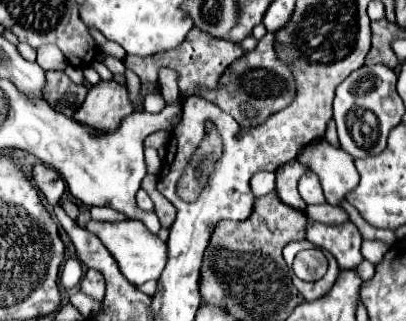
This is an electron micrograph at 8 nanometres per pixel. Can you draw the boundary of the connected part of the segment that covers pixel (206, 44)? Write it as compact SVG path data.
M189 30L185 42L181 42L175 50L167 50L167 52L159 52L153 56L138 57L130 55L128 60L124 59L126 68L134 71L139 76L141 83L155 82L157 80L157 70L161 66L171 66L173 70L179 72L179 90L181 90L181 98L187 98L195 92L197 86L217 86L219 76L225 72L225 68L235 60L241 58L243 50L235 44L235 42L227 42L227 40L217 40L211 38L209 34L203 34L201 30Z

